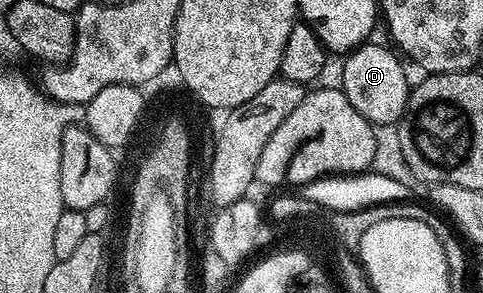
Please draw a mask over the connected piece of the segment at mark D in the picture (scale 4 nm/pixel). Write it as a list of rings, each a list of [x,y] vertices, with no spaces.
[[[376,42],[364,43],[343,56],[344,68],[340,71],[338,86],[350,105],[354,105],[354,109],[358,109],[358,113],[362,113],[368,123],[380,129],[388,126],[391,128],[399,124],[400,118],[404,116],[410,82],[408,83],[408,75],[400,64],[401,56],[391,46],[383,47]]]

